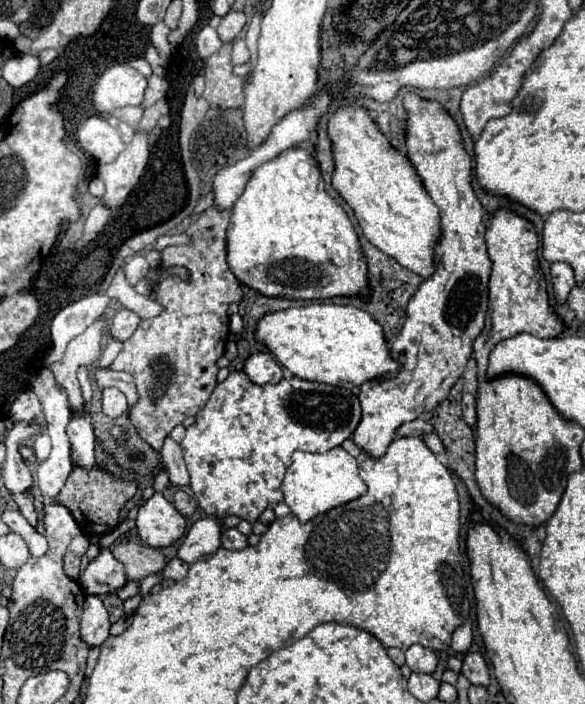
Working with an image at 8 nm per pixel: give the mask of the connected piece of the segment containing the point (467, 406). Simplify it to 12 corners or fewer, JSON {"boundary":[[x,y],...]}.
{"boundary":[[463,394],[463,418],[475,428],[475,396]]}

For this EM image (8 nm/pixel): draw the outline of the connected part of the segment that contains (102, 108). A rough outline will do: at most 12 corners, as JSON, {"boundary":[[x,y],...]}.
{"boundary":[[115,64],[93,86],[101,114],[139,106],[147,78]]}

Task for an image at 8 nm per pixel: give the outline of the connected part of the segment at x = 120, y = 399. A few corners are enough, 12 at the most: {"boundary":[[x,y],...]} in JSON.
{"boundary":[[117,388],[103,390],[103,414],[117,418],[127,410]]}

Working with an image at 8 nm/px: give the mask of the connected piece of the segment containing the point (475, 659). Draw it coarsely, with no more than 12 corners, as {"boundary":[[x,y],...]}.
{"boundary":[[481,654],[463,658],[465,678],[471,684],[489,686],[489,668]]}

